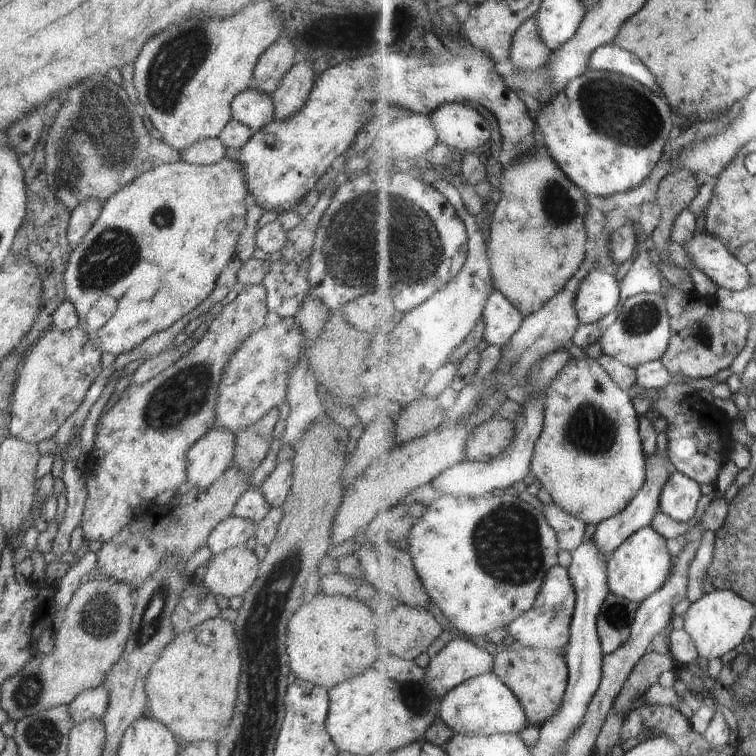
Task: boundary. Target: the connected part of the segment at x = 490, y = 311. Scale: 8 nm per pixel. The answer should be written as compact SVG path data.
M496 290L488 300L484 315L487 325L485 339L490 345L508 348L514 336L523 328L526 319L516 304Z

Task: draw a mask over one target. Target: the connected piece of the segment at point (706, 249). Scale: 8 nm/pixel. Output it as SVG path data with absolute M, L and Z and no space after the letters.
M708 230L703 232L695 231L692 238L681 246L676 242L672 242L667 255L670 255L670 261L687 271L702 270L704 274L708 274L719 288L726 290L742 291L750 286L750 274L748 274L748 266L746 266L729 247L719 237L712 235Z

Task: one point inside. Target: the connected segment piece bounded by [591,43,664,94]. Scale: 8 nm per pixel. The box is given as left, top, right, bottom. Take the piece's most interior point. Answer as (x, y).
(612, 57)

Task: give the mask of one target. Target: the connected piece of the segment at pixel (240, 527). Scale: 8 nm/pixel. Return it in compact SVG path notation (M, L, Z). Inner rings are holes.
M229 517L212 530L207 539L207 546L213 556L229 549L245 545L247 540L255 537L256 524L239 517Z

